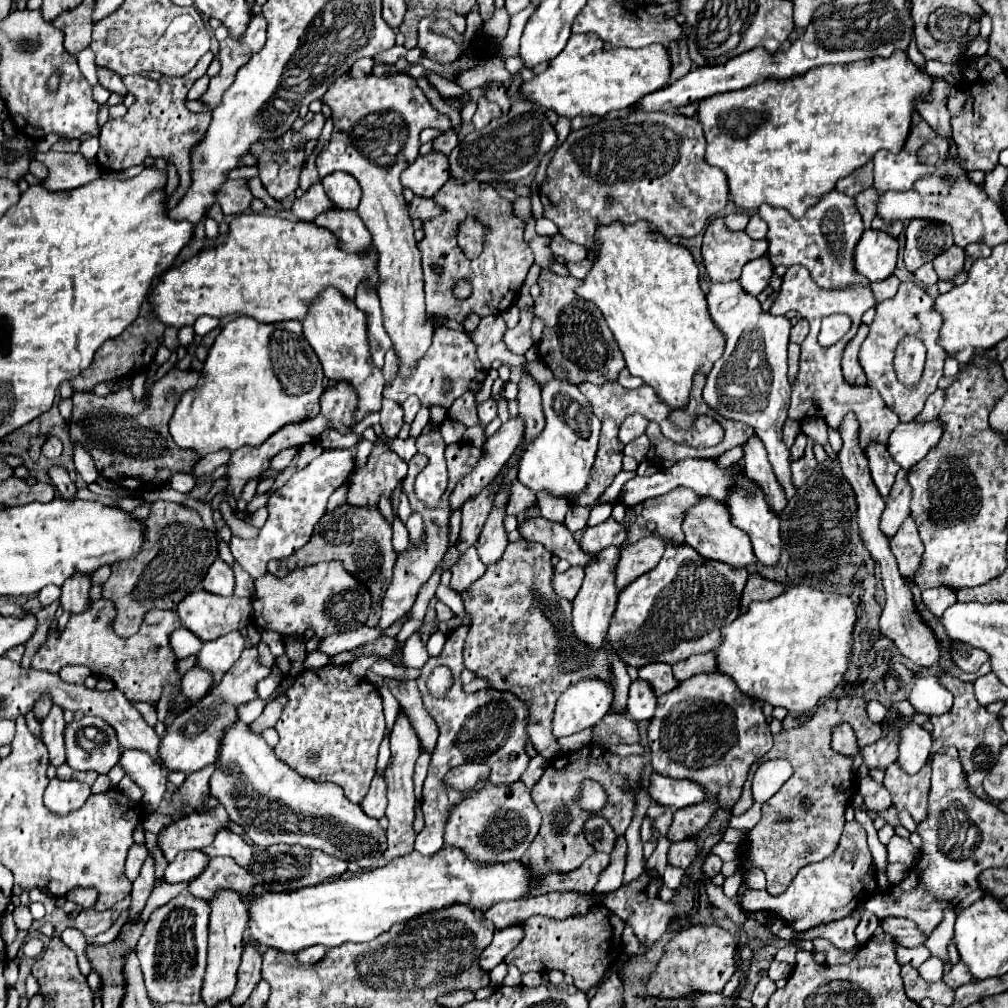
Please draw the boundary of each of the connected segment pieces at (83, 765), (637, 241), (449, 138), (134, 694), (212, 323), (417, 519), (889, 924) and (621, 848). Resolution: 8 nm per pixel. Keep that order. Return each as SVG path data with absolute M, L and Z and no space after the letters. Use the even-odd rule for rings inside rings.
M84 716L82 720L74 720L64 730L64 742L66 742L66 764L72 770L94 770L98 774L108 774L116 764L120 756L120 744L116 738L116 732L106 724L102 718ZM88 728L96 728L94 740L88 740Z
M638 220L630 226L622 222L598 226L596 242L598 246L594 248L594 264L582 284L576 288L576 294L600 308L624 354L630 374L640 376L648 386L652 386L668 406L686 408L692 376L700 370L708 374L724 348L724 334L710 320L706 294L700 288L698 266L690 250L682 244L672 244L646 220Z
M450 128L450 130L446 130L446 132L444 132L440 138L436 138L436 140L434 140L432 150L448 156L456 144L458 144L458 134L454 132L454 128Z
M100 598L90 600L88 608L80 614L72 614L66 628L54 628L42 648L36 652L32 660L32 668L46 672L60 672L64 666L82 664L88 666L98 678L112 678L116 688L126 694L126 698L150 702L160 700L160 692L164 684L178 686L176 678L176 658L170 648L170 634L174 628L180 628L182 622L174 610L152 608L144 614L142 626L138 634L130 638L120 638L112 630L112 622L116 616L116 608L112 600Z
M202 316L202 318L198 318L198 320L196 320L196 324L194 324L194 332L196 332L198 336L206 336L206 334L208 334L210 330L214 330L218 324L220 324L220 320L218 320L218 318Z
M412 512L406 522L406 528L410 532L410 540L418 544L418 540L422 540L422 516L418 512Z
M884 918L884 920L880 920L880 926L882 926L884 934L890 934L896 944L912 948L912 946L918 946L918 944L926 942L926 936L922 932L918 932L918 928L914 928L912 920Z
M618 840L618 848L614 848L614 852L610 854L612 862L610 866L600 874L598 884L594 886L594 892L614 892L620 888L622 884L622 876L624 876L624 862L626 862L626 840Z

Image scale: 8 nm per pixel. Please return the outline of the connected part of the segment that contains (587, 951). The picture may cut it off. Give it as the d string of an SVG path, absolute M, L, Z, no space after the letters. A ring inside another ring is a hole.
M602 904L590 908L586 916L574 916L566 920L556 920L548 916L536 915L522 924L522 942L506 956L506 964L514 964L522 974L536 970L560 970L574 978L574 986L580 990L590 990L602 974L618 960L622 952L622 930L624 920ZM528 968L528 970L522 970Z

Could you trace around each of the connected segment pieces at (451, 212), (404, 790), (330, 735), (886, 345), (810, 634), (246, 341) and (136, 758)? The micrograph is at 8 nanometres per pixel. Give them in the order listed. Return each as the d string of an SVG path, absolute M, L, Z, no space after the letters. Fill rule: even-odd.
M448 180L434 194L432 200L442 208L442 214L424 222L424 240L418 242L418 248L422 252L426 312L430 312L430 316L452 318L456 322L462 322L472 312L480 318L490 314L502 314L514 304L514 298L518 296L518 290L524 284L530 266L534 264L532 250L522 238L522 218L516 218L512 214L512 204L506 198L502 198L494 188L486 186L482 190L478 180ZM470 216L486 226L484 250L474 260L468 260L456 242L460 222ZM460 278L468 280L474 288L468 300L456 300L452 294L452 286Z
M398 716L394 730L390 734L390 762L384 774L384 782L386 782L386 792L388 792L388 808L386 808L386 818L390 822L388 826L388 850L384 852L386 860L394 860L398 856L410 854L414 850L414 806L416 806L416 796L414 796L414 784L412 784L412 774L414 774L414 764L416 758L420 756L420 744L418 744L418 736L410 724L410 720L402 720L402 716Z
M328 662L326 666L316 670L304 668L298 676L294 676L294 684L286 690L286 696L286 708L276 724L276 730L280 734L280 742L274 748L276 756L306 778L338 784L350 802L360 804L376 774L378 748L386 730L384 706L378 688L364 680L364 676L352 674L348 664Z
M902 282L898 288L898 294L894 298L884 300L876 306L876 316L874 316L874 322L870 324L870 332L868 332L866 340L862 342L858 360L860 360L862 370L866 372L868 386L872 386L880 392L884 404L898 414L900 422L912 422L914 416L918 416L918 412L922 412L922 404L936 390L936 384L942 378L942 368L944 368L946 358L942 356L942 348L938 348L938 328L940 326L942 326L942 318L938 316L938 312L934 312L934 300L916 282ZM906 334L920 338L928 350L926 368L924 368L922 380L916 388L906 388L904 384L900 384L896 378L894 366L892 366L896 344Z
M810 586L788 588L778 598L752 602L744 614L740 614L732 624L722 630L722 644L716 650L718 672L730 676L740 692L754 700L782 706L790 712L812 710L836 688L836 684L848 670L854 622L856 610L848 596L820 592Z
M236 318L232 322L228 322L222 332L218 334L214 346L210 348L208 352L208 358L204 362L204 368L202 368L202 374L200 374L200 380L194 388L186 390L180 398L180 402L176 404L174 408L174 414L170 418L170 436L174 438L174 442L184 448L184 450L194 450L198 454L198 458L204 458L206 454L210 452L218 452L222 448L228 448L230 452L242 448L242 446L260 446L264 440L268 440L274 432L278 432L280 428L288 426L288 424L296 424L296 422L304 422L308 418L314 418L318 412L320 412L320 396L324 394L324 372L322 372L322 366L318 362L318 356L314 354L314 350L308 346L308 342L304 340L302 336L302 322L298 320L288 320L288 322L274 322L274 324L262 324L254 318Z
M122 748L120 766L138 786L144 788L146 794L142 798L142 806L158 808L158 804L164 796L164 790L166 790L166 782L168 782L168 778L162 774L158 764L154 764L154 760L142 750Z

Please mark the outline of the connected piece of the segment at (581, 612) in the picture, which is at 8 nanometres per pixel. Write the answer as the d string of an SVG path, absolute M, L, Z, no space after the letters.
M610 546L602 552L598 552L594 556L594 560L590 560L590 564L584 566L586 576L584 576L584 584L578 592L578 596L574 598L574 610L572 610L572 626L576 632L576 638L590 644L592 648L600 648L604 644L606 638L606 628L610 624L610 616L614 614L616 608L616 596L618 590L614 586L614 570L620 558L620 548L618 546Z

